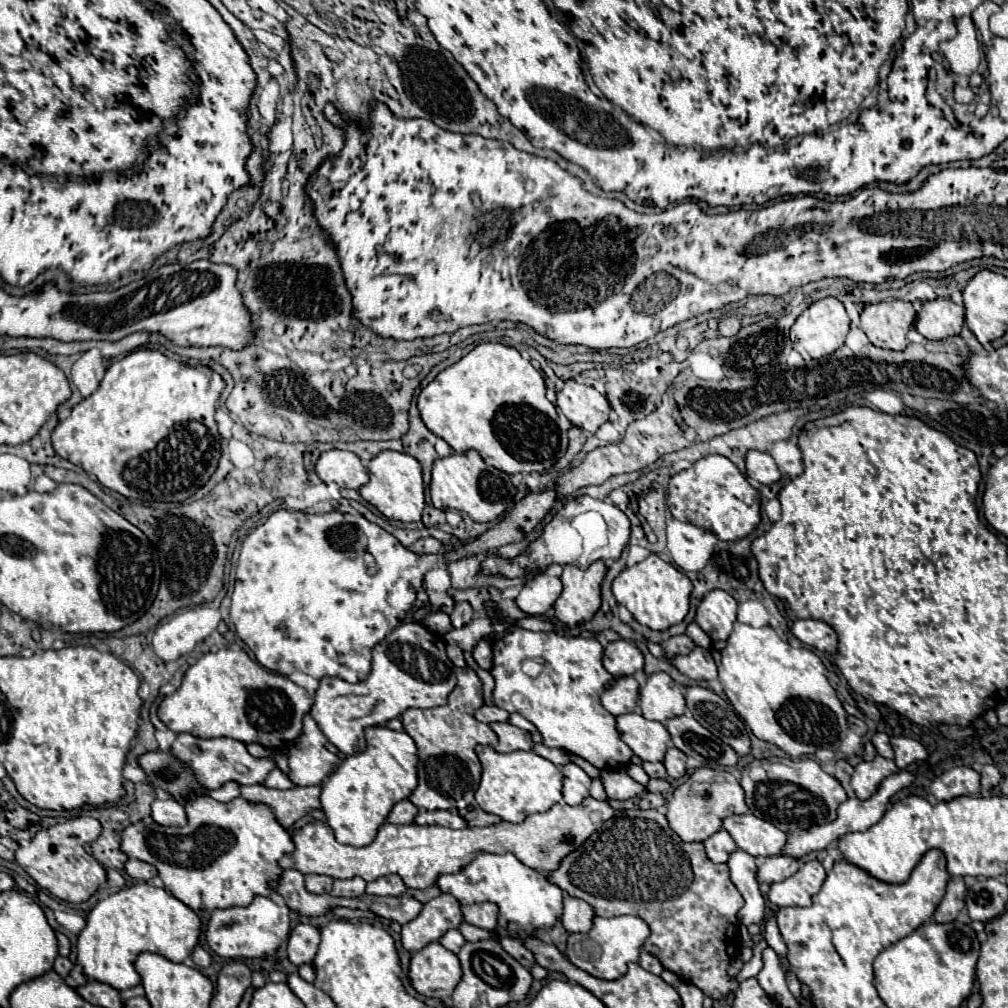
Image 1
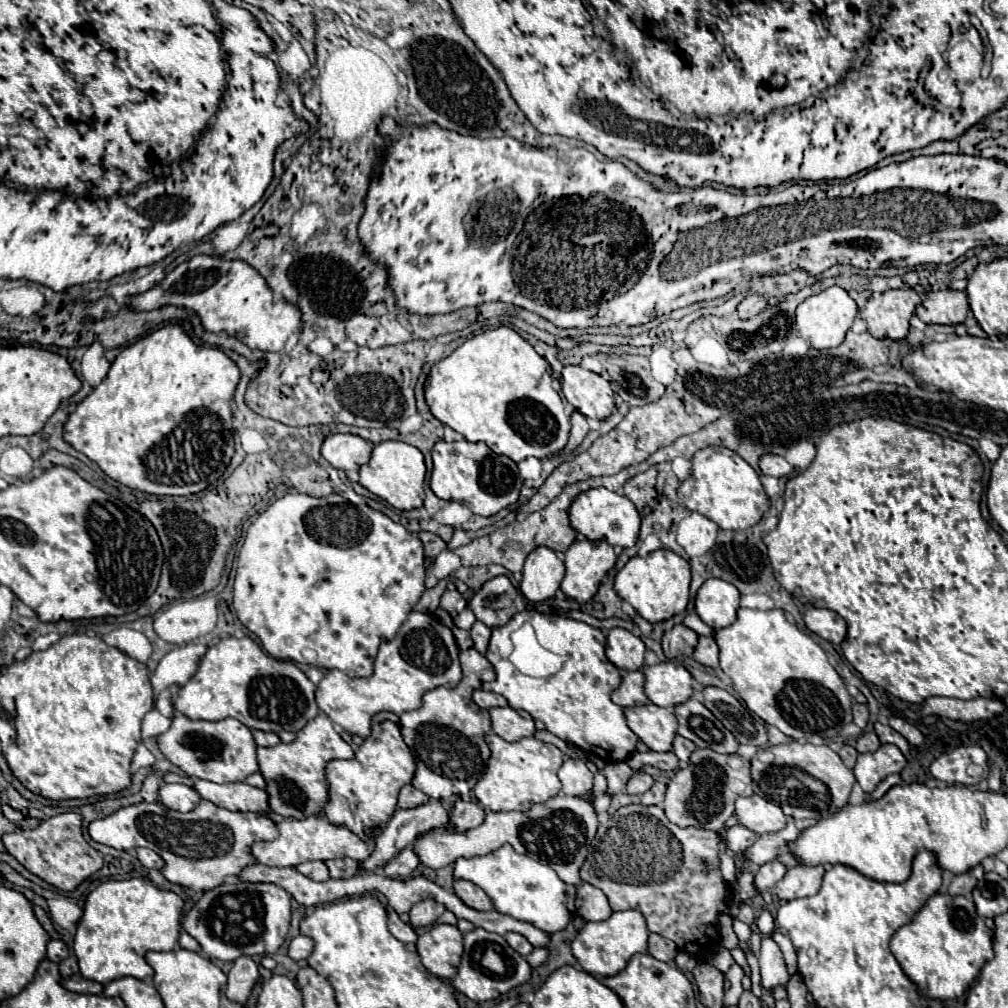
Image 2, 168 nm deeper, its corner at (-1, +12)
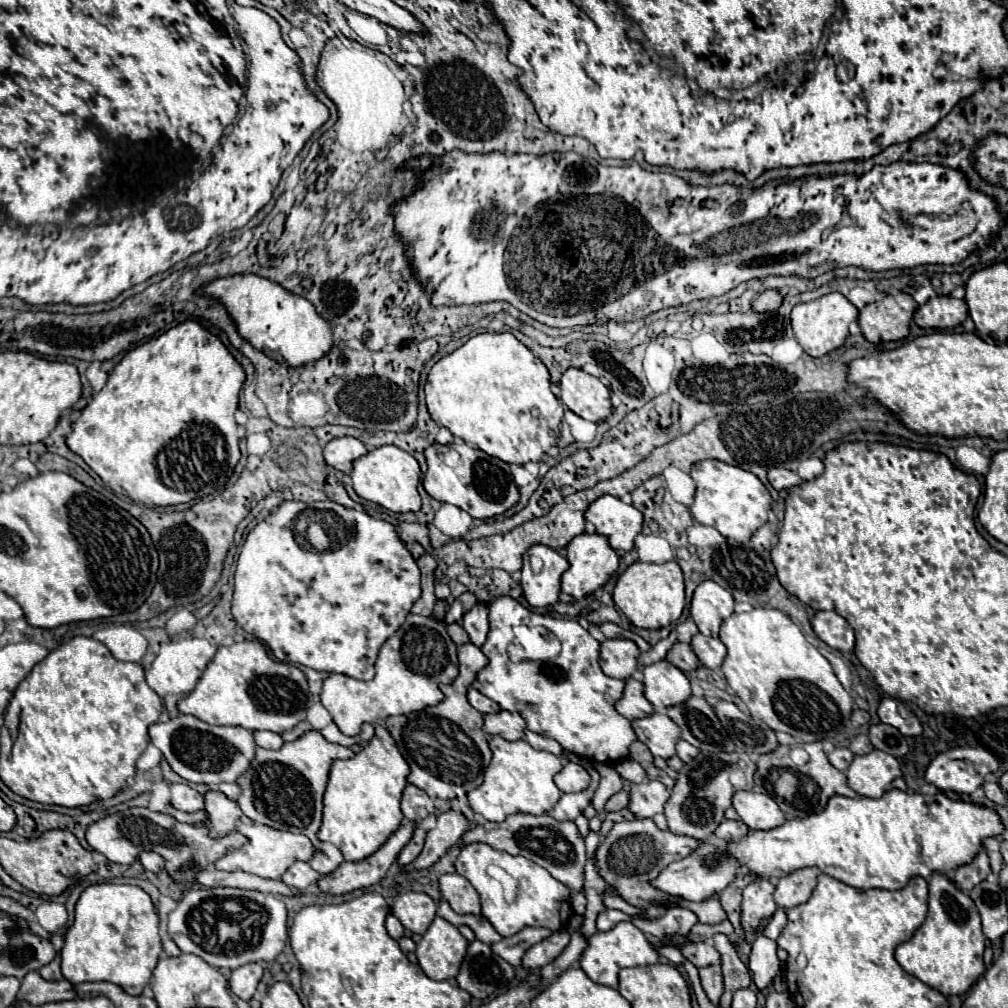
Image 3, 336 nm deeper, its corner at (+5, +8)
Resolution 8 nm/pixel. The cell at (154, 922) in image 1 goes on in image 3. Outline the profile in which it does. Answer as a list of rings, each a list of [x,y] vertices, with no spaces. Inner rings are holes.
[[[89,885],[75,905],[73,925],[63,939],[61,969],[69,983],[109,981],[133,997],[143,993],[163,951],[151,897],[135,885]]]

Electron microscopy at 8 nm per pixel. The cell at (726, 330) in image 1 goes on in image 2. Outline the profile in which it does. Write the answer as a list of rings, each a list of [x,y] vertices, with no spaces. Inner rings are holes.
[[[747,295],[747,297],[739,303],[737,313],[739,313],[741,319],[749,319],[749,317],[757,315],[765,305],[767,305],[767,299],[765,299],[765,297],[761,297],[761,295]]]

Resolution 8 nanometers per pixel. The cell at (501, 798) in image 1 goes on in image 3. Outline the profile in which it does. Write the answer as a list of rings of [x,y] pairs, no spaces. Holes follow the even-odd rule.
[[[499,735],[489,739],[489,747],[493,751],[493,759],[485,771],[483,785],[469,791],[469,805],[475,813],[483,815],[487,821],[499,823],[513,813],[545,815],[559,801],[561,791],[553,783],[553,777],[563,769],[559,757],[547,751],[537,751],[523,739],[507,741]]]

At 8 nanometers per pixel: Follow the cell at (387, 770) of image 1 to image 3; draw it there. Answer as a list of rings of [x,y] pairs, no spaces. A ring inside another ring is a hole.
[[[375,725],[375,737],[365,749],[347,761],[335,761],[331,765],[323,797],[323,823],[317,833],[319,841],[337,845],[345,861],[355,863],[373,855],[403,821],[399,803],[407,785],[407,775],[409,765],[397,749],[393,737],[383,725]]]

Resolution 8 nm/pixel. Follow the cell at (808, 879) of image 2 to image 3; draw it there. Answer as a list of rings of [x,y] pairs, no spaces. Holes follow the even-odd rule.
[[[807,867],[807,869],[797,869],[779,879],[775,887],[775,903],[783,909],[805,903],[817,885],[819,873],[821,871],[817,867]]]

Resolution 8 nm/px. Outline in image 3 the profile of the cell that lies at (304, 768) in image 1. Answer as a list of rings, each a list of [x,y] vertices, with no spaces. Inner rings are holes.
[[[309,731],[297,741],[285,743],[277,751],[259,747],[257,757],[253,759],[245,775],[237,777],[237,785],[241,787],[237,799],[239,809],[255,823],[263,823],[267,827],[281,831],[307,835],[315,847],[313,859],[309,859],[307,863],[317,873],[327,875],[343,863],[343,853],[335,845],[321,843],[317,839],[317,831],[321,827],[321,809],[323,809],[321,801],[323,801],[331,763],[335,759],[349,759],[351,755],[353,751],[349,747],[329,743],[319,731]]]

